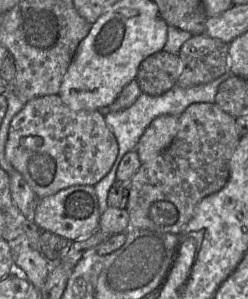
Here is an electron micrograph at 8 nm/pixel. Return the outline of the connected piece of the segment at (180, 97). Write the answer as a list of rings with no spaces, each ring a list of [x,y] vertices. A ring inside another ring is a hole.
[[[227,72],[223,76],[209,83],[188,88],[183,88],[179,85],[175,85],[172,89],[159,96],[151,96],[142,92],[136,102],[129,108],[119,112],[108,112],[104,114],[107,126],[116,137],[118,143],[118,155],[109,173],[104,178],[102,178],[96,185],[94,185],[101,213],[103,213],[109,207],[107,203],[107,197],[111,186],[116,181],[116,172],[119,163],[127,152],[136,150],[138,142],[143,133],[145,132],[146,128],[148,128],[150,124],[158,117],[164,115],[179,116],[186,110],[188,106],[193,103],[215,101],[215,96],[217,94],[219,86],[230,75],[231,73]]]

